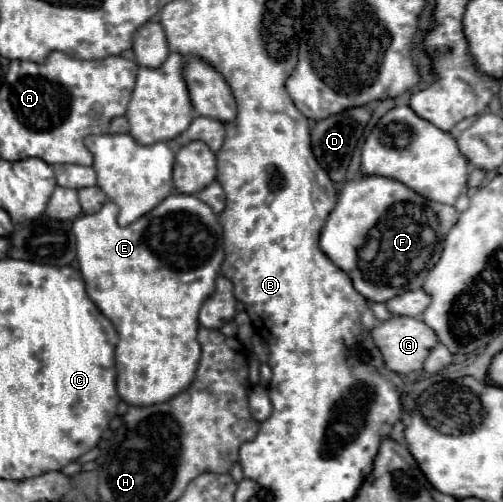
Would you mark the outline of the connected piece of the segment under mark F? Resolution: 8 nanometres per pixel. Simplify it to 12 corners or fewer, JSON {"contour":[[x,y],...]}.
{"contour":[[345,181],[319,245],[369,301],[423,285],[457,209]]}

